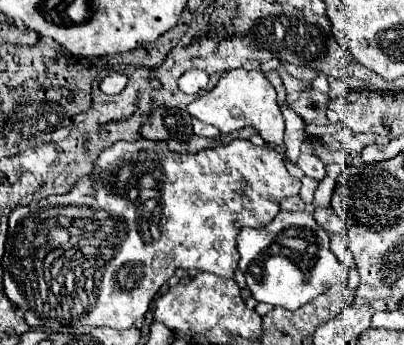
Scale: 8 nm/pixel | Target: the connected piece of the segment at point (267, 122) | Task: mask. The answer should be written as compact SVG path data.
M240 68L226 72L210 92L202 94L188 106L188 112L202 122L216 126L224 134L244 126L252 126L266 142L282 144L284 118L276 100L276 90L262 72L246 72Z

